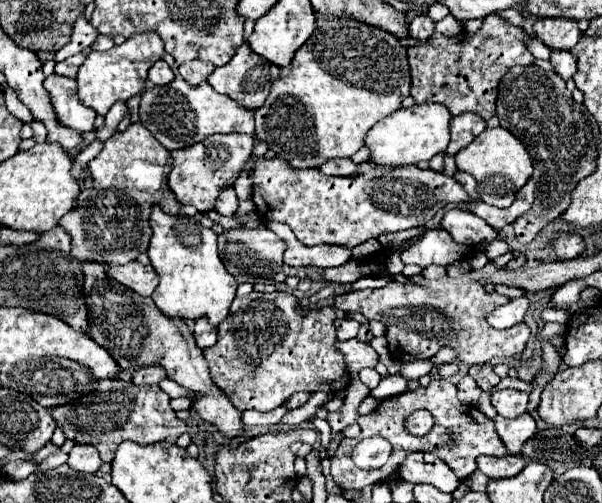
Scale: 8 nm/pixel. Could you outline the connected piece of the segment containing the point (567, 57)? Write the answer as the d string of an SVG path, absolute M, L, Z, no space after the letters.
M553 50L549 62L563 80L569 80L577 70L577 58L569 50Z

